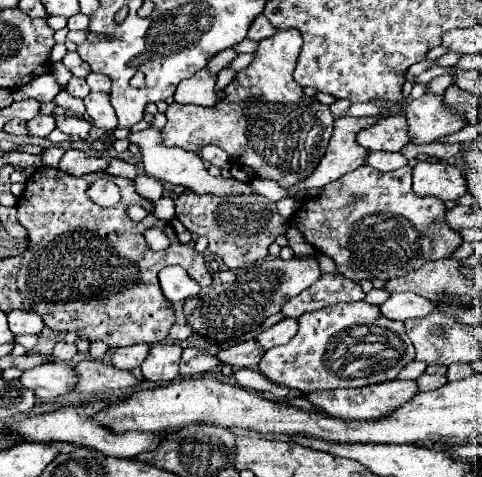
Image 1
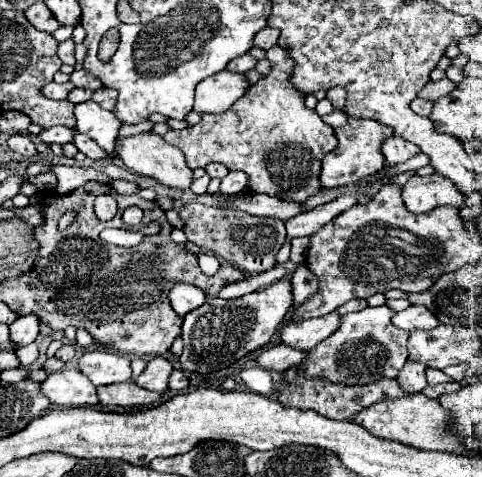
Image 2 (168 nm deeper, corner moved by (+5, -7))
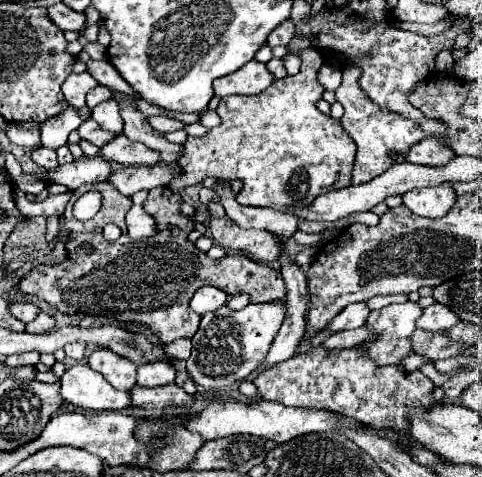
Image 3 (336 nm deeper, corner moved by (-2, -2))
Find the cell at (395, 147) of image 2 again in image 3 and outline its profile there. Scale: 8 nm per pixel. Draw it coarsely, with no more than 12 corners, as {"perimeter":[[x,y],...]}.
{"perimeter":[[422,140],[408,162],[444,166],[456,152],[440,140]]}

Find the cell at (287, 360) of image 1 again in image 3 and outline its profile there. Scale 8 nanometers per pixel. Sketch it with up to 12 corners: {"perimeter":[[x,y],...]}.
{"perimeter":[[418,302],[372,310],[366,348],[376,364],[412,354],[410,334],[424,312]]}

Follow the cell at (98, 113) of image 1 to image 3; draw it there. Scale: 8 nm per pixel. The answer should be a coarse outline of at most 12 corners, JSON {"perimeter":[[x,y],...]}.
{"perimeter":[[114,100],[92,108],[92,118],[108,132],[122,132],[120,108]]}

